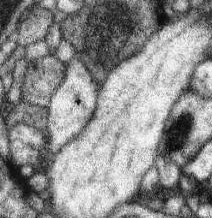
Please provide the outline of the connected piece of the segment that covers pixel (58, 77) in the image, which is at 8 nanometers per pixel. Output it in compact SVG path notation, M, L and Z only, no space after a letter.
M54 53L32 61L24 79L23 100L50 107L54 94L67 78L67 71L66 63Z

